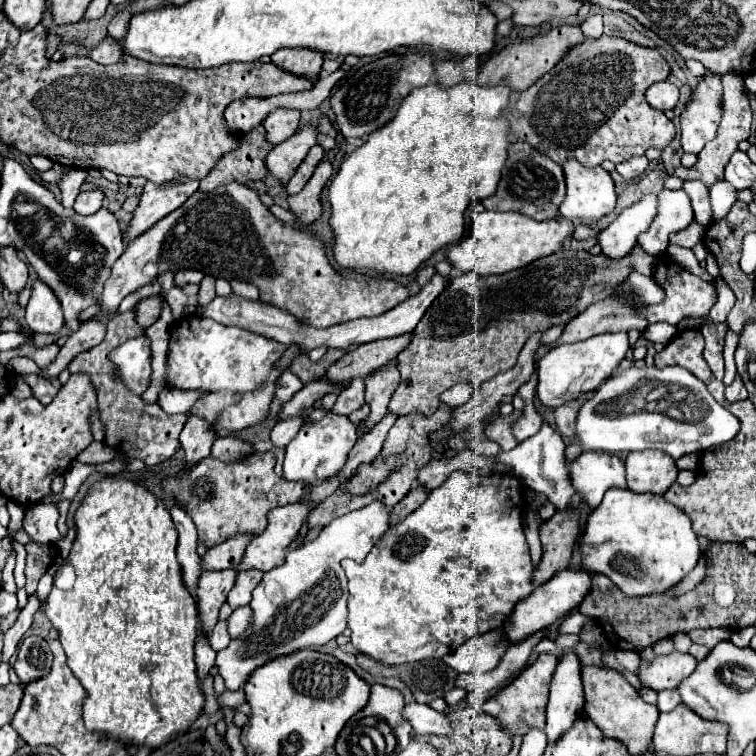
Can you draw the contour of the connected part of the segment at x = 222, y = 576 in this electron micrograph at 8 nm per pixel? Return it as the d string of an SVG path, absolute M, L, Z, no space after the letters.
M233 570L201 574L195 592L195 602L197 602L199 626L205 636L209 636L213 626L217 624L219 608L227 600L227 594L235 584L235 576L237 574Z

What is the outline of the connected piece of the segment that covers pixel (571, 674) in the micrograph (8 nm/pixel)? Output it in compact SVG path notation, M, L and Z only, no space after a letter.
M573 648L563 650L563 656L553 672L551 696L547 704L547 742L553 744L561 732L569 732L573 720L583 712L583 686L581 686L581 662Z

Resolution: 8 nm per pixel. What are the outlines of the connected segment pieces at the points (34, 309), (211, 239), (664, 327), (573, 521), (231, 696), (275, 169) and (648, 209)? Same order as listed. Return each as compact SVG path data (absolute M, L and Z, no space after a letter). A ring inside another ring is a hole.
M41 280L33 284L31 298L25 308L25 322L33 332L41 334L53 334L65 324L57 296L49 286L41 284Z
M235 182L207 194L195 192L183 206L161 218L141 238L133 240L113 264L113 272L97 304L103 314L113 314L125 296L161 272L177 272L181 268L255 284L261 292L261 302L285 308L315 328L379 316L409 298L407 288L393 280L373 280L355 272L339 276L337 270L331 268L321 240L281 224L261 204L255 190ZM369 284L373 284L373 290L365 290Z
M657 322L657 324L649 324L647 330L643 330L643 336L649 342L659 342L659 344L667 344L673 336L677 334L677 328L665 322Z
M577 510L557 512L545 520L539 528L539 538L543 544L543 556L533 572L533 586L545 584L549 576L555 576L561 568L567 568L571 552L575 546L575 536L579 532Z
M225 690L221 696L217 696L217 704L219 704L219 708L223 708L223 706L235 708L235 706L239 706L239 704L243 704L243 702L245 702L243 690L237 690L237 692L229 692L229 690Z
M303 128L269 152L269 156L265 158L265 166L269 174L281 182L281 186L285 186L287 180L293 176L293 172L309 152L309 148L317 144L315 138L317 128Z
M645 194L645 198L627 210L623 210L597 238L605 258L619 260L631 252L637 244L639 232L645 232L657 212L657 196Z

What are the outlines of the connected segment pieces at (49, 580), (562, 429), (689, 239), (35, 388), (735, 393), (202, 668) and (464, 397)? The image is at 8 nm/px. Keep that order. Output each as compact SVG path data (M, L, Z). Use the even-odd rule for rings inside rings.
M45 574L45 576L39 580L37 592L35 592L35 596L39 598L39 602L41 602L41 604L45 602L45 596L49 596L49 592L51 592L51 586L53 586L53 576L51 576L51 574Z
M593 394L579 396L577 400L555 408L555 422L557 422L557 430L559 430L561 436L567 436L567 438L575 436L575 418L577 418L577 412L579 412L581 404L585 404L585 400L589 400L589 398L593 398Z
M693 222L693 224L689 224L689 228L685 228L681 232L673 232L673 236L669 236L671 244L683 246L683 248L693 248L701 240L703 240L703 226L699 226L697 222Z
M23 374L23 380L29 384L33 398L37 398L41 404L49 404L61 388L61 382L57 378L45 378L39 374Z
M737 376L737 378L735 378L735 382L725 390L725 400L727 400L727 402L747 400L747 390L745 390L745 386L743 386L743 382L741 382L741 378L739 378L739 376Z
M199 632L197 644L195 644L195 664L197 664L197 676L199 676L201 682L203 682L205 676L209 674L213 662L215 662L215 652L211 650L207 638Z
M465 382L463 384L455 384L453 388L449 388L449 390L445 390L441 394L441 404L461 406L461 404L465 404L473 396L473 392L475 392L475 388L469 386L469 384L465 384Z

